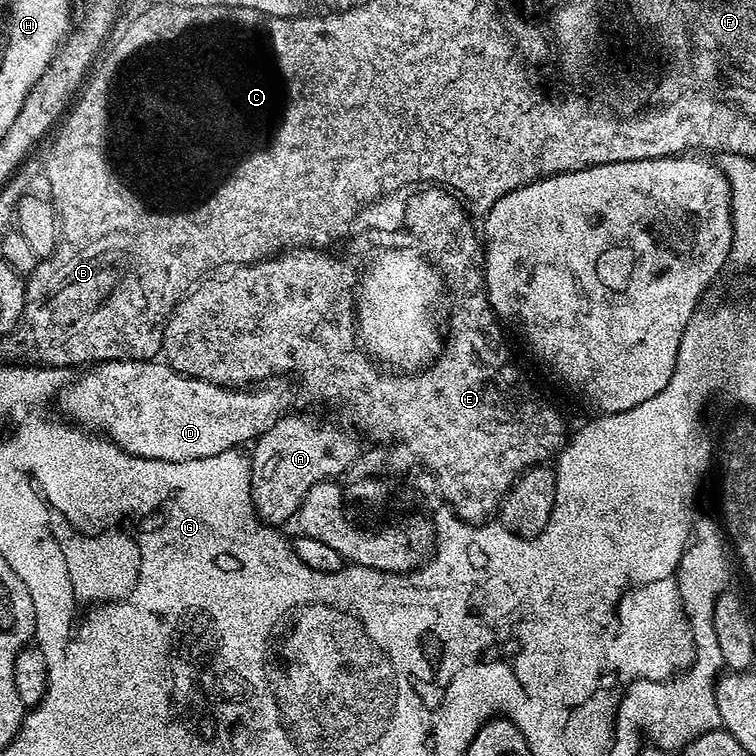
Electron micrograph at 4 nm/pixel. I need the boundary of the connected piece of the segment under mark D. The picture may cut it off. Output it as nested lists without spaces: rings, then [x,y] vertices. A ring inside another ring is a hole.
[[[155,359],[104,360],[85,367],[81,372],[84,373],[73,384],[65,383],[59,393],[65,414],[73,416],[68,418],[85,429],[103,434],[117,448],[132,456],[157,462],[183,464],[194,458],[210,458],[237,446],[244,446],[240,444],[247,440],[248,443],[255,441],[257,436],[270,430],[270,426],[274,426],[282,412],[280,406],[284,394],[276,382],[268,382],[263,386],[223,388],[220,384],[184,376],[169,368],[167,363],[157,362]]]

